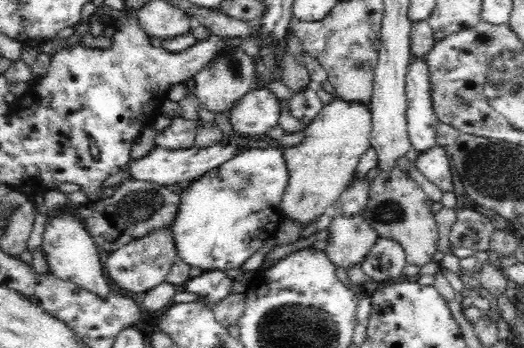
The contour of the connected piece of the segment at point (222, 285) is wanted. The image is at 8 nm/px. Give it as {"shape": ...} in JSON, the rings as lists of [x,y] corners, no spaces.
{"shape":[[[224,270],[204,271],[198,277],[189,278],[184,284],[185,291],[198,294],[201,298],[197,301],[214,307],[226,296],[231,294],[234,279],[230,279]]]}

